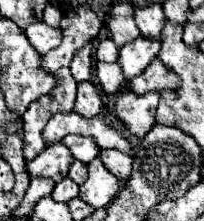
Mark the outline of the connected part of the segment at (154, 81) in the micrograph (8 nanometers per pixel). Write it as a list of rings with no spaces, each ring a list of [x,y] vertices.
[[[155,58],[145,72],[141,72],[137,78],[129,82],[131,90],[135,94],[147,94],[147,92],[163,92],[165,88],[177,86],[179,78],[175,72],[171,72],[159,58]]]

